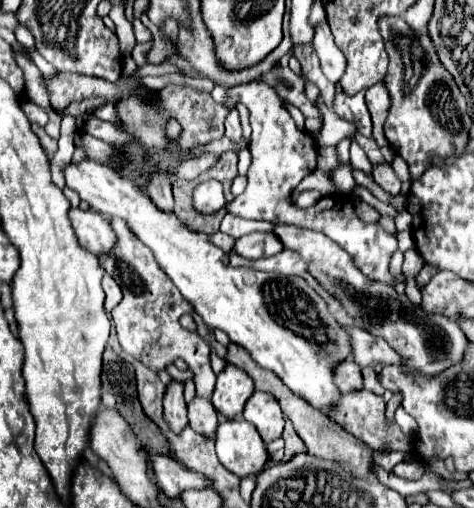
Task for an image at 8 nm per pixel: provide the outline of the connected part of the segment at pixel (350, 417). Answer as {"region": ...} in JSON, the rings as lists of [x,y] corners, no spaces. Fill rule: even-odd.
{"region":[[[359,389],[359,391],[341,393],[339,399],[333,403],[333,407],[329,407],[325,413],[327,413],[329,419],[339,423],[347,433],[355,435],[357,439],[361,439],[371,449],[381,451],[387,445],[393,451],[411,451],[411,437],[401,433],[401,429],[397,425],[389,425],[385,421],[383,411],[385,411],[385,399],[383,397],[379,397],[379,395],[371,393],[371,391]]]}

